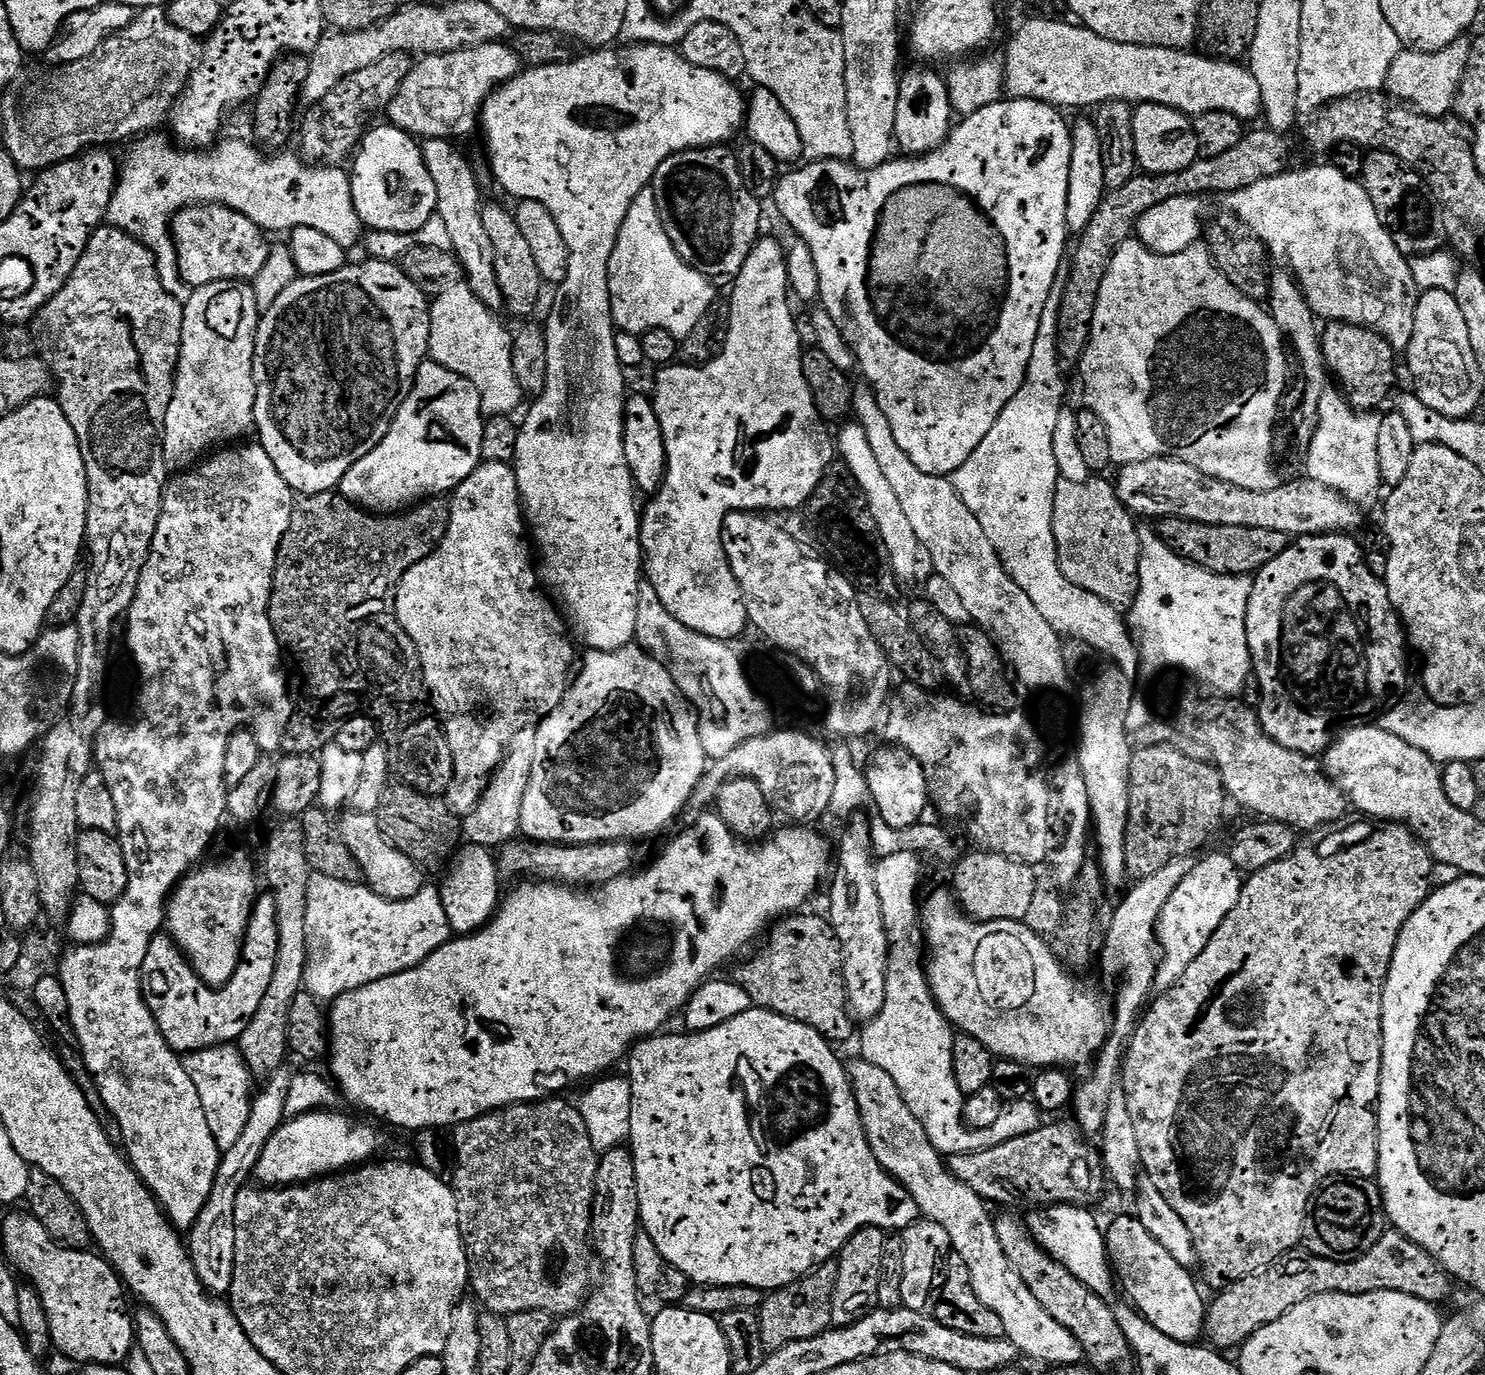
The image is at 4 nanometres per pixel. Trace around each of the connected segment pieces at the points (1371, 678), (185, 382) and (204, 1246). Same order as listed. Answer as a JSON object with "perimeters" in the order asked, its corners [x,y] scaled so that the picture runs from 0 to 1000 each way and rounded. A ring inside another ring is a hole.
{"perimeters":[[[[892,388],[891,390],[877,390],[869,393],[870,396],[868,399],[865,399],[862,402],[857,404],[855,407],[854,409],[848,414],[848,416],[845,417],[844,421],[843,423],[843,431],[840,436],[840,446],[839,447],[839,458],[840,459],[840,468],[841,473],[843,474],[843,484],[844,487],[845,494],[848,494],[848,500],[851,503],[851,513],[849,515],[847,515],[847,520],[848,522],[849,527],[851,527],[851,532],[855,533],[857,538],[861,538],[862,541],[865,544],[872,545],[872,546],[876,548],[891,548],[894,546],[897,543],[897,539],[902,535],[903,532],[911,529],[918,527],[919,525],[924,525],[926,521],[929,521],[940,508],[943,506],[943,503],[948,497],[948,486],[945,484],[945,471],[947,474],[947,465],[944,462],[944,455],[940,447],[937,444],[937,440],[934,439],[935,431],[932,428],[932,423],[930,420],[925,418],[923,413],[921,412],[919,409],[919,403],[915,395],[912,396],[910,393],[911,391],[908,388]]],[[[158,204],[144,205],[131,210],[129,216],[124,221],[121,258],[119,263],[119,276],[116,280],[116,292],[112,298],[109,321],[110,337],[114,341],[126,342],[141,327],[153,324],[151,323],[153,320],[159,320],[170,311],[172,279],[170,276],[170,261],[172,246],[170,243],[159,244],[164,236],[164,209],[164,206]]],[[[193,775],[185,777],[181,780],[176,795],[175,793],[170,798],[168,812],[162,821],[159,829],[155,835],[149,839],[149,843],[145,851],[145,858],[143,868],[141,872],[140,878],[135,882],[127,895],[127,900],[127,913],[131,925],[137,933],[138,937],[143,942],[153,942],[157,929],[158,906],[160,905],[159,892],[159,873],[161,865],[156,864],[150,867],[151,864],[159,857],[168,857],[172,853],[174,842],[178,835],[181,828],[189,820],[192,815],[191,803],[195,791],[197,779]]]]}

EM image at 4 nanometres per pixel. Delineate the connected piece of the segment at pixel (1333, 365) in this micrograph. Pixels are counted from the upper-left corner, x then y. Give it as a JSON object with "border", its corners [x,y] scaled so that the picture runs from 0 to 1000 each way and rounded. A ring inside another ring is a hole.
{"border":[[[902,234],[892,235],[888,244],[888,252],[892,255],[894,270],[899,276],[900,273],[902,276],[902,281],[906,286],[908,293],[914,298],[929,297],[929,294],[935,288],[933,283],[927,282],[927,276],[935,262],[934,257],[929,256],[927,247],[928,248],[927,242],[922,239]]]}

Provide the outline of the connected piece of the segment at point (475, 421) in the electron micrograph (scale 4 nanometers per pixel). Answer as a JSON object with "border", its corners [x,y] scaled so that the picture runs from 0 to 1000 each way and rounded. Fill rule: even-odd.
{"border":[[[288,264],[281,269],[280,277],[278,278],[275,289],[273,285],[269,292],[264,308],[257,321],[249,327],[246,333],[238,336],[229,351],[228,360],[251,374],[267,374],[281,365],[294,362],[291,361],[296,358],[304,359],[325,336],[323,328],[327,303],[323,296],[321,283],[296,265]]]}

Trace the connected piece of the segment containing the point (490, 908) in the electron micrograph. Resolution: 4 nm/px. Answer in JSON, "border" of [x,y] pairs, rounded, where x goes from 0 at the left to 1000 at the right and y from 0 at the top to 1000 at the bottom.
{"border":[[[312,613],[302,627],[302,634],[296,641],[296,653],[304,677],[317,680],[325,675],[333,665],[337,656],[335,634],[331,617],[325,615]]]}

